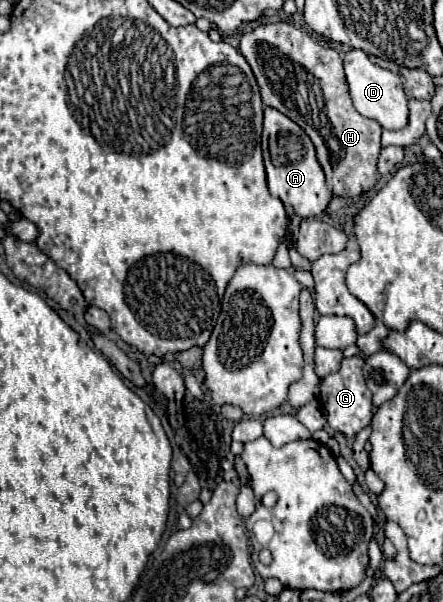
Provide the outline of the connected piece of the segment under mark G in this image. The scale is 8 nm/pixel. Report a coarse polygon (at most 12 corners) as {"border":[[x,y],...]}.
{"border":[[363,357],[321,381],[327,423],[347,437],[373,417]]}

